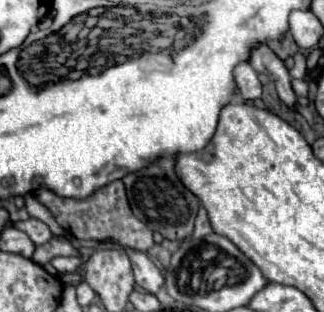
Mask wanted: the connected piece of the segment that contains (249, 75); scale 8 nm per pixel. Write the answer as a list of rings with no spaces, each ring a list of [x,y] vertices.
[[[249,63],[237,65],[237,69],[235,69],[235,81],[237,81],[237,87],[241,91],[243,103],[249,103],[251,105],[255,99],[261,97],[263,85],[261,85],[255,69]]]

